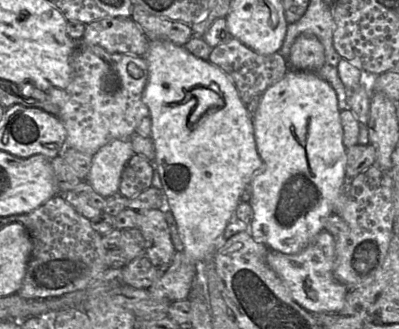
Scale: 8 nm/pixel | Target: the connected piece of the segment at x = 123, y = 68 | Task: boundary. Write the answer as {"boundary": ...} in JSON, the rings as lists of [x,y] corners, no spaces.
{"boundary":[[[76,43],[70,83],[66,88],[51,88],[46,93],[59,107],[58,118],[66,129],[66,147],[93,155],[112,140],[130,139],[141,120],[150,116],[142,100],[148,63],[145,56],[109,53],[99,46]]]}

